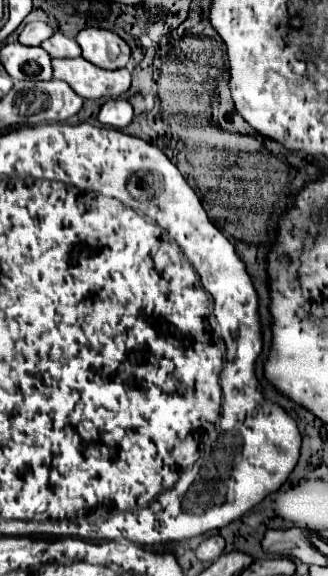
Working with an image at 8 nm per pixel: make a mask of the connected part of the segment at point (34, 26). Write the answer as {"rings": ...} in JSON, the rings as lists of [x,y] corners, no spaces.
{"rings":[[[36,21],[36,23],[28,23],[22,33],[20,33],[20,43],[22,45],[40,45],[42,41],[46,41],[48,37],[52,37],[52,27],[44,21]]]}

